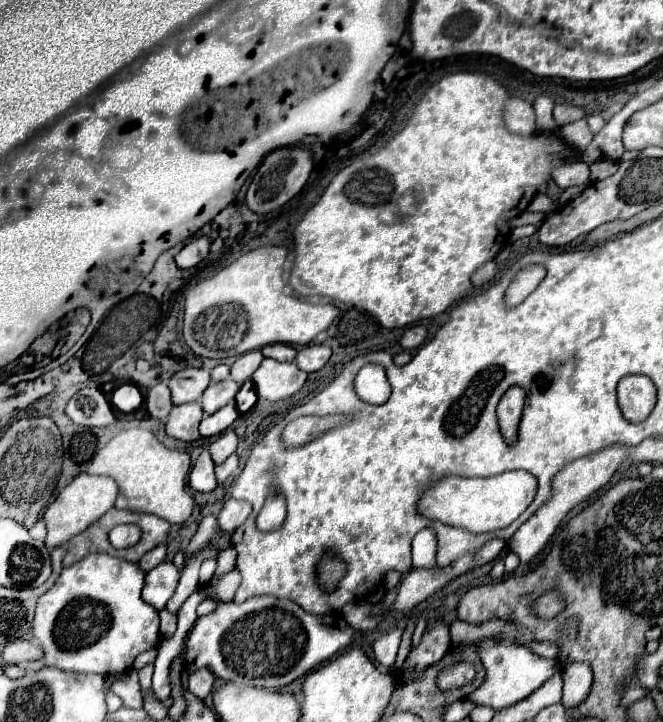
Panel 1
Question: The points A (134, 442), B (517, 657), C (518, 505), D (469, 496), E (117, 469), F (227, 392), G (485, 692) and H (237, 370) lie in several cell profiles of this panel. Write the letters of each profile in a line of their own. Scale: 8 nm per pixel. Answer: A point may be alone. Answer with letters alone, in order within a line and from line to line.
A E
B G
C D
F
H

